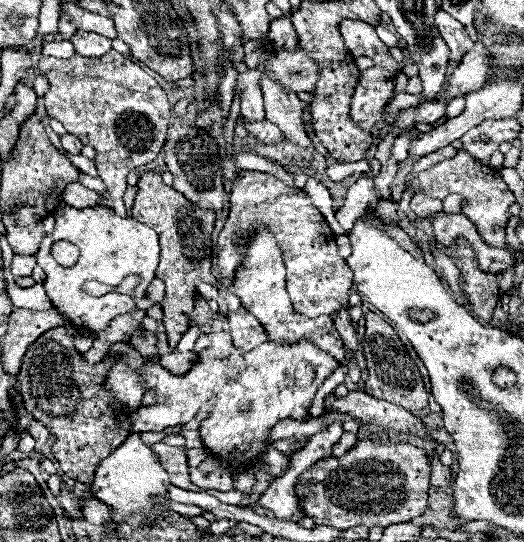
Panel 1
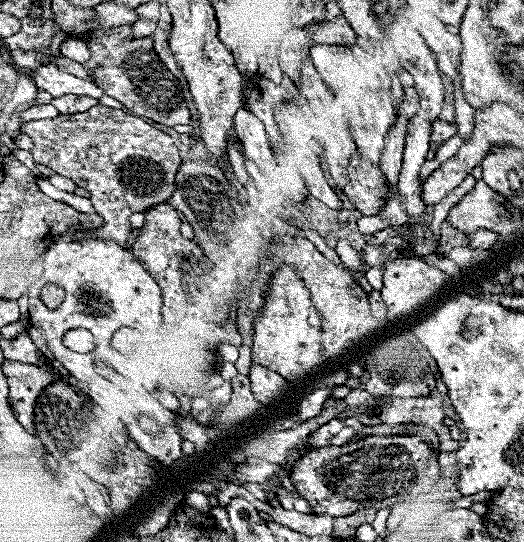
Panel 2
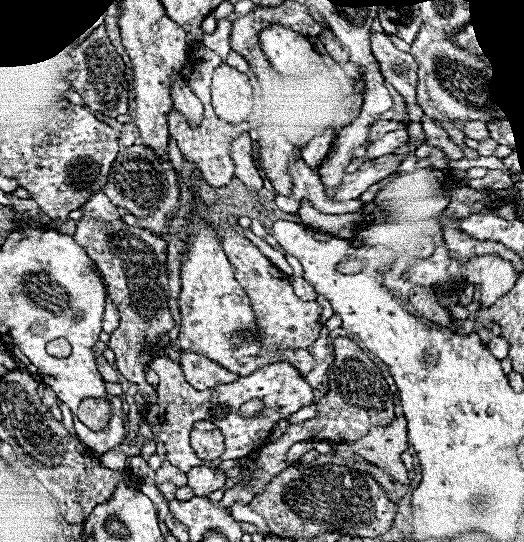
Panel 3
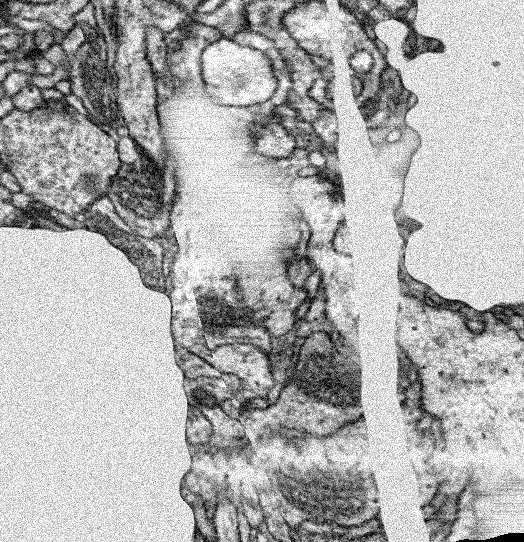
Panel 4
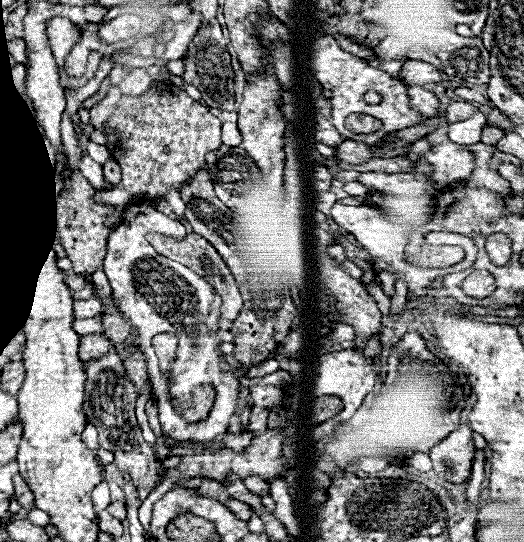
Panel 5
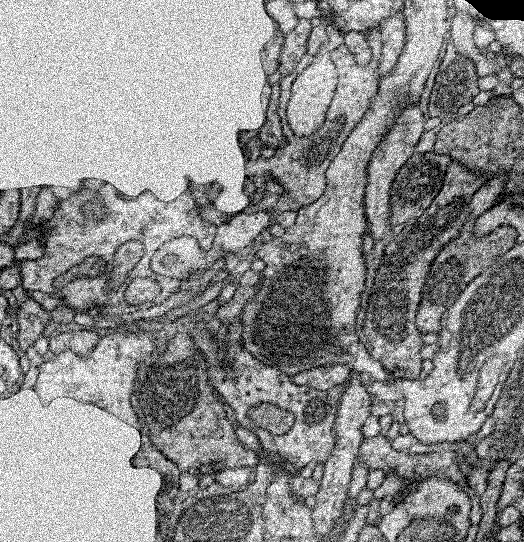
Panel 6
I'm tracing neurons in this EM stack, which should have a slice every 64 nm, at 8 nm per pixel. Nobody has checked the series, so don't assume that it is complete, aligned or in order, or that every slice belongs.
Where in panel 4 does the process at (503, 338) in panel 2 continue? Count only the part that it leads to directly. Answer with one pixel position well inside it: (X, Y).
(487, 385)

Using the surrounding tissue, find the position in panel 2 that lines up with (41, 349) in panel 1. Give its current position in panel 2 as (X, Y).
(50, 409)

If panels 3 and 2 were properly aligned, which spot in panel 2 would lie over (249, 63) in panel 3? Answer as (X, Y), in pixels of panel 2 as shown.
(301, 81)

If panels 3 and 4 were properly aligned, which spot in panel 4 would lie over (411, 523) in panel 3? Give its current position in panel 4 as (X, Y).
(467, 486)

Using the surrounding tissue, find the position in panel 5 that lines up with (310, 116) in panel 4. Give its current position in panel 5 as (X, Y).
(337, 150)

